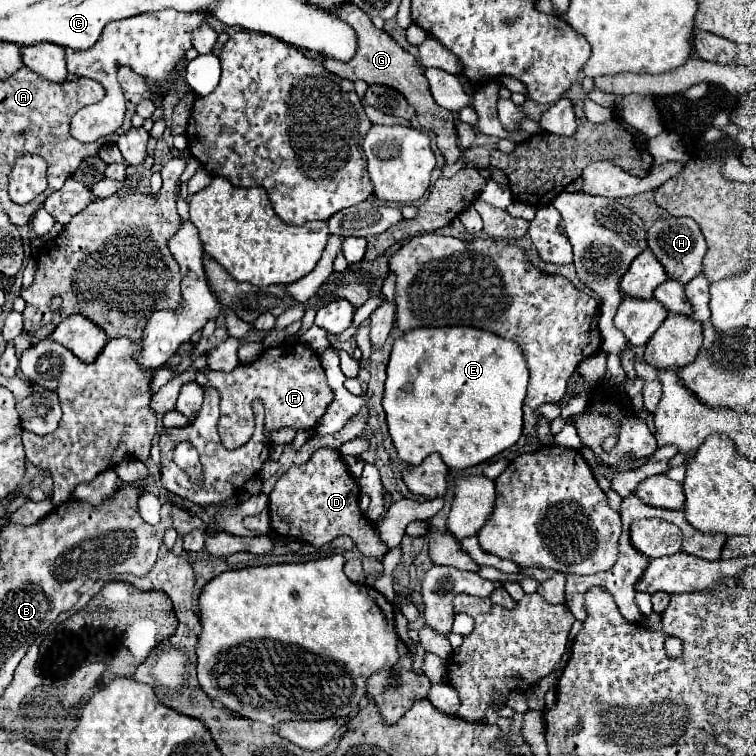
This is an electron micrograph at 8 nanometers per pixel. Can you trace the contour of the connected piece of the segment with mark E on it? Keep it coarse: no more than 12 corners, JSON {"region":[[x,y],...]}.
{"region":[[420,327],[392,347],[398,457],[466,469],[522,435],[516,343]]}

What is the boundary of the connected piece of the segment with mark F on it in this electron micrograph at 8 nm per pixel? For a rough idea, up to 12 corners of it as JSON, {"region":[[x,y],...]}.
{"region":[[302,343],[266,349],[230,373],[218,435],[250,439],[254,399],[266,433],[312,429],[334,399],[320,357]]}

